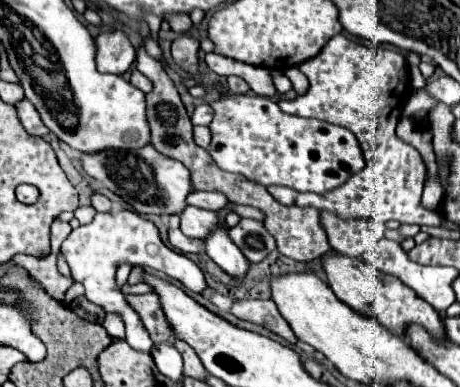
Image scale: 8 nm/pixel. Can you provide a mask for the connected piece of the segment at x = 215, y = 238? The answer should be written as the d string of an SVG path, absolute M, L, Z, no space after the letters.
M219 217L219 225L207 235L205 241L207 255L229 275L233 277L243 277L247 271L247 259L243 257L241 249L231 241L229 237L229 227L225 225L223 217Z

